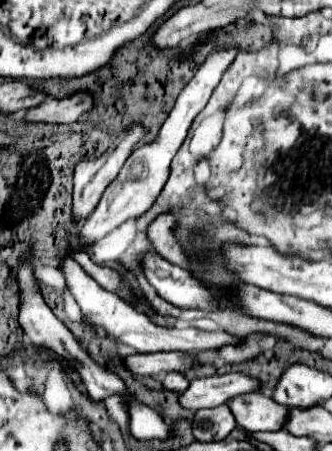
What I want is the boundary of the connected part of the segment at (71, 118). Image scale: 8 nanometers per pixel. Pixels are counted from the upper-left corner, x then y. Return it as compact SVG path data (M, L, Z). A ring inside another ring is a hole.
M77 92L69 98L55 100L49 98L43 104L31 108L25 116L29 122L53 122L53 124L71 124L79 120L79 116L87 114L93 108L93 98L89 92Z

